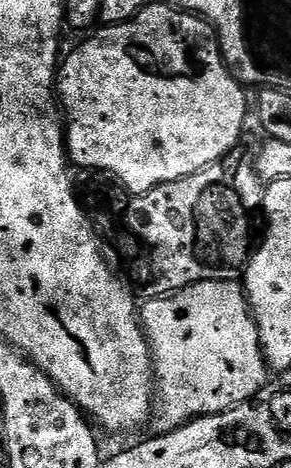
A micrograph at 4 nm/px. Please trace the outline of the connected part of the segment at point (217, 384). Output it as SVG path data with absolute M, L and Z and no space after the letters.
M206 280L200 284L183 288L180 292L172 292L169 296L148 299L146 303L147 305L144 308L142 305L141 308L141 323L143 332L147 335L147 343L151 345L153 376L157 381L157 411L153 416L156 433L172 432L195 417L215 415L218 412L235 408L241 402L252 400L269 383L267 359L263 357L263 347L259 345L259 331L255 325L255 319L251 317L251 307L247 305L247 293L242 283L234 280Z

